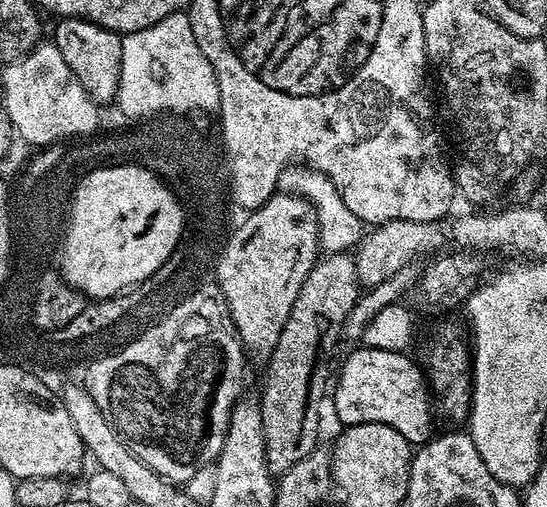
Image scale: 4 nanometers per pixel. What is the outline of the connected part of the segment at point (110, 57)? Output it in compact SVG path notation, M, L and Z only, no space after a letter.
M61 18L57 31L51 35L52 41L63 52L63 60L67 60L67 68L83 84L90 98L98 104L112 103L117 96L119 76L121 75L122 35L114 30L96 26L93 22L85 22L81 18Z

